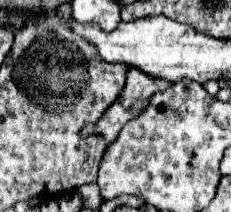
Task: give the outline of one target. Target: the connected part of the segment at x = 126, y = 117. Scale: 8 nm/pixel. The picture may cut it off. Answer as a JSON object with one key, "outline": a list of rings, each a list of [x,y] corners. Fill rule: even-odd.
{"outline":[[[128,70],[122,94],[96,124],[86,124],[80,130],[80,136],[102,136],[106,140],[106,146],[110,146],[116,140],[122,126],[142,114],[142,110],[150,102],[150,96],[160,90],[166,90],[166,86],[170,84],[172,82],[160,82],[156,78],[148,78],[146,74],[140,74],[140,70]]]}

